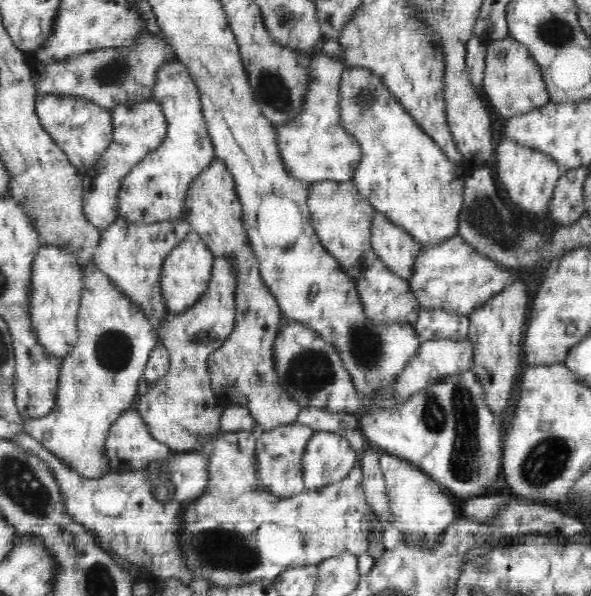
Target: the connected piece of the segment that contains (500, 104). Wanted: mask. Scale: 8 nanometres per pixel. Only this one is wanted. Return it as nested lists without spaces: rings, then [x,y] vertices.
[[[511,36],[487,44],[482,87],[490,104],[506,119],[538,109],[551,101],[538,63],[528,47]]]

